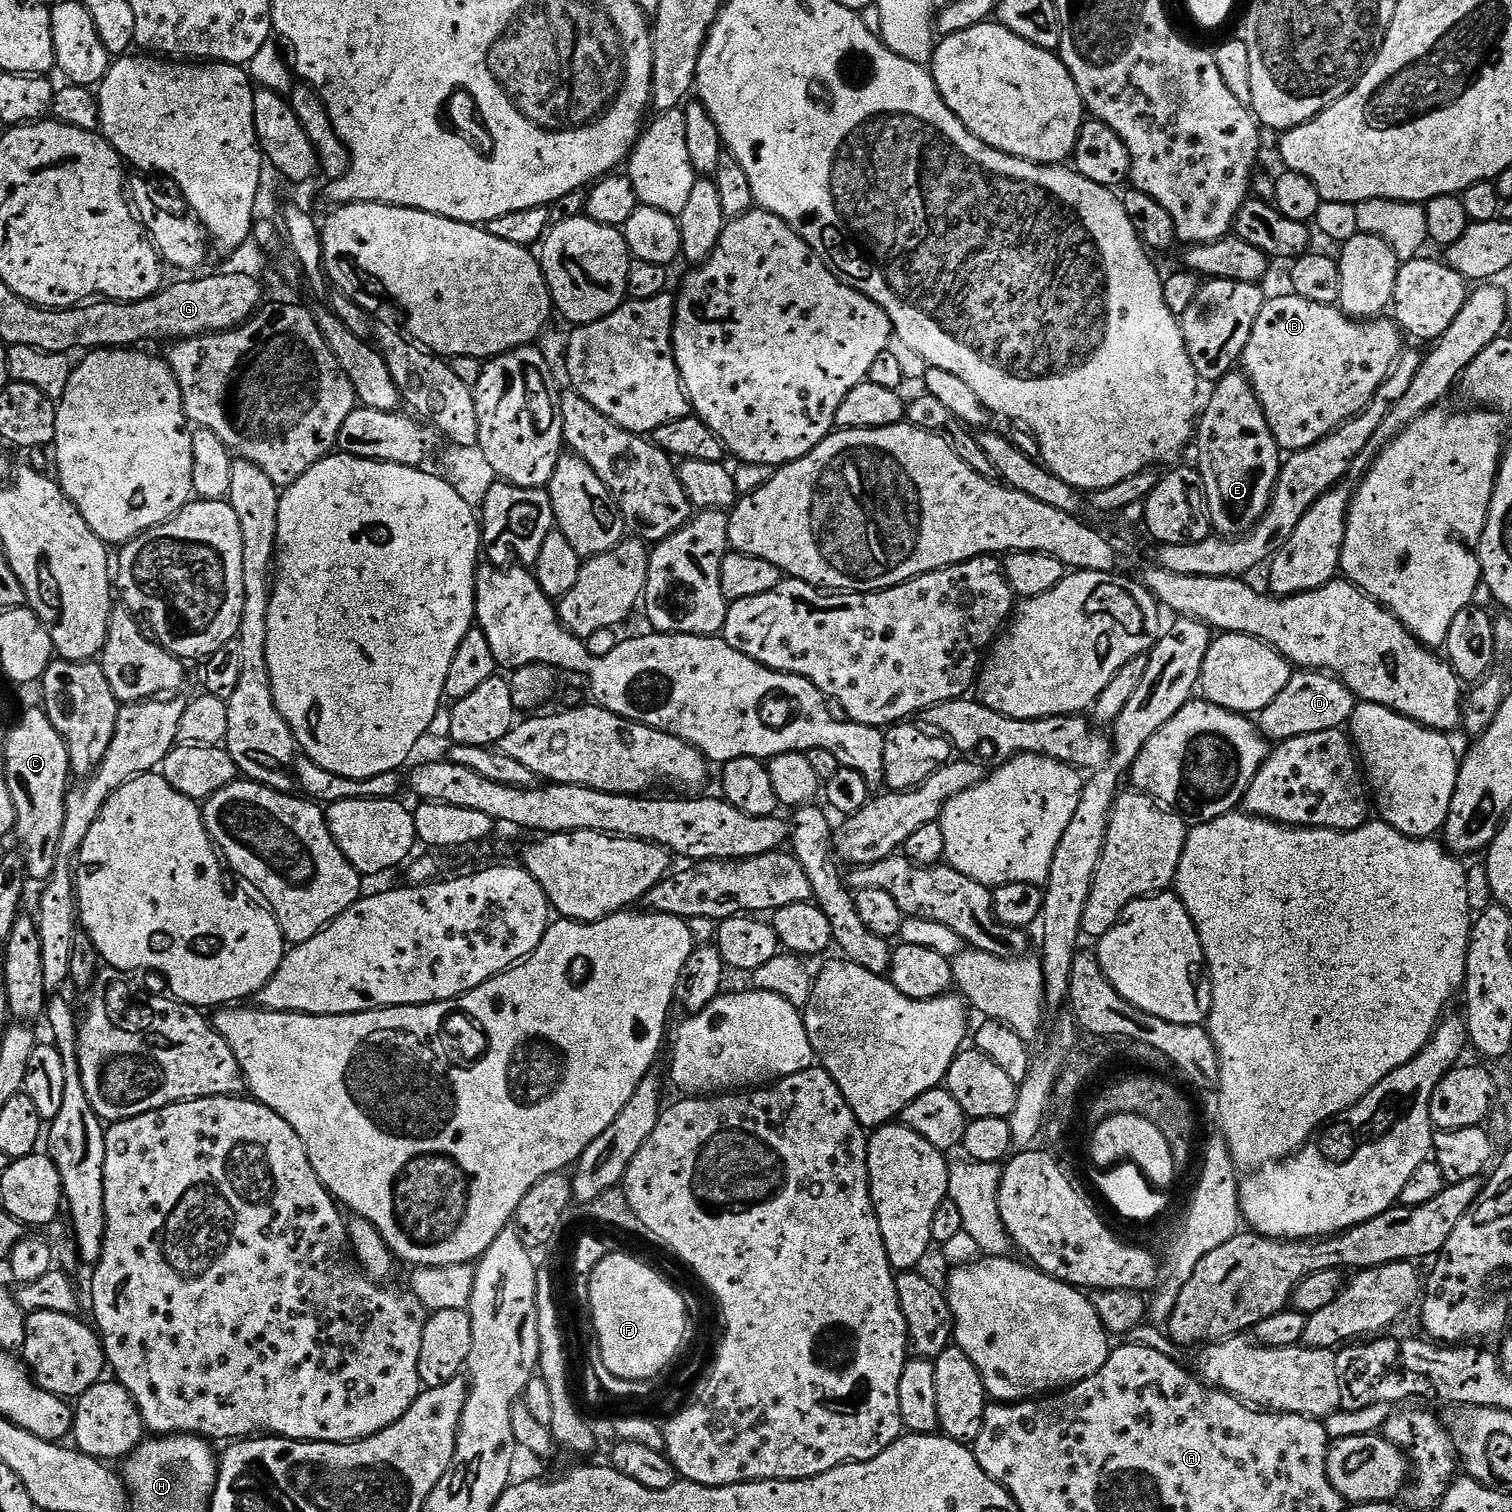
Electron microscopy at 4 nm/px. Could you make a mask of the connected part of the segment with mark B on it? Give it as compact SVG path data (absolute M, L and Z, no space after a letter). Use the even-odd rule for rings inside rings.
M1287 295L1265 299L1262 314L1258 314L1258 322L1254 322L1250 342L1246 342L1242 371L1258 394L1276 445L1291 454L1314 446L1359 416L1392 373L1392 367L1405 351L1406 340L1395 319L1377 318L1361 322L1344 315L1339 307L1331 304L1306 302L1301 296Z

